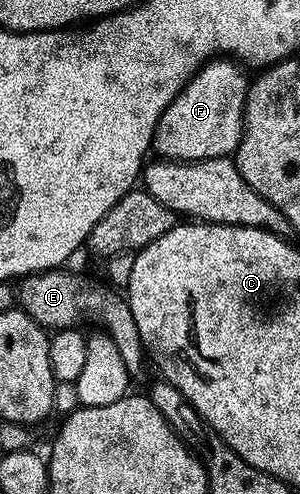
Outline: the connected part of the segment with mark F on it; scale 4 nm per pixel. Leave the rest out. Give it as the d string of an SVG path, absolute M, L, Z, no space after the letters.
M212 59L202 65L159 117L154 152L169 161L231 157L243 137L243 104L247 98L249 77L242 71L231 59Z

